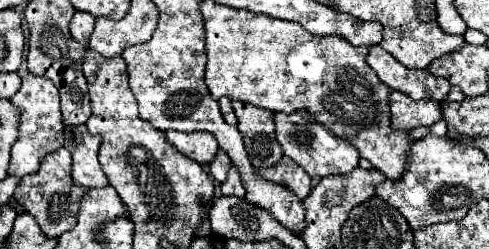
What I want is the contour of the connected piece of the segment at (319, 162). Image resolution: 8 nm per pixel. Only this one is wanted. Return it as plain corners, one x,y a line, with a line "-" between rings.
276,112
274,114
274,124
276,124
276,140
282,146
284,154
292,158
298,166
302,166
312,178
324,178
330,174
348,174
358,166
358,152
352,148
352,144
340,140
332,132
328,132
320,122
312,120
310,112

